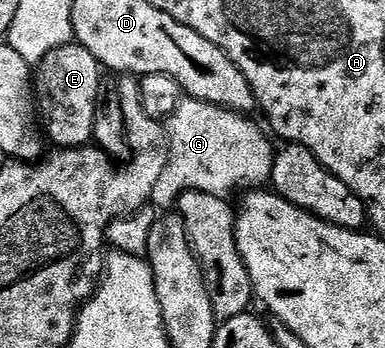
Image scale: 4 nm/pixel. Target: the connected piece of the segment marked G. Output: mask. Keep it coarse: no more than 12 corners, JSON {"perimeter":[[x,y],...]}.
{"perimeter":[[190,97],[165,121],[151,203],[270,184],[277,147]]}

